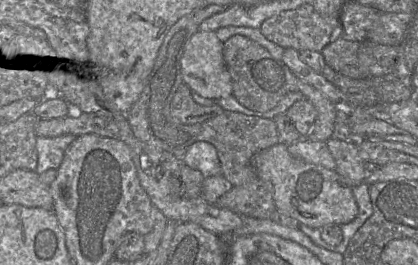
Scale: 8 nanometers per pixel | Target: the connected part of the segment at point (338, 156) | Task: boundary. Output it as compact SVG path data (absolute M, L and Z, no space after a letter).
M330 138L326 144L335 159L335 171L351 187L362 184L365 181L365 161L360 156L356 142Z

